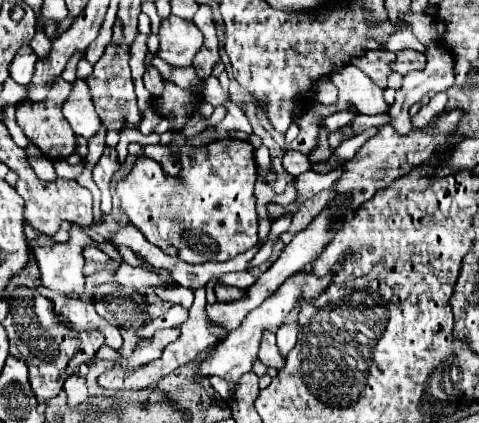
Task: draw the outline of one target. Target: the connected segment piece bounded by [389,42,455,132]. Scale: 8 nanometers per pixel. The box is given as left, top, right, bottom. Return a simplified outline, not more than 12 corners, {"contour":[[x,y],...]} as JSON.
{"contour":[[427,44],[427,66],[407,74],[393,102],[391,124],[409,132],[409,106],[455,82],[455,58]]}

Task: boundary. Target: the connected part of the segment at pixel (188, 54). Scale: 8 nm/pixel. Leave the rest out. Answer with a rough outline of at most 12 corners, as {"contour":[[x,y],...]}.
{"contour":[[175,14],[161,20],[157,56],[171,68],[193,66],[203,34]]}

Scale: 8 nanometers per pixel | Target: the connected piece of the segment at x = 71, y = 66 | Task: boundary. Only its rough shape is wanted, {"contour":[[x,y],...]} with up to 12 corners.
{"contour":[[75,54],[61,77],[73,83],[77,79],[77,62],[83,54]]}

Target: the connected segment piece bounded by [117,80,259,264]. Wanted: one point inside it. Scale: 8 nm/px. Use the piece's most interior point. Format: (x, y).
(213, 215)

